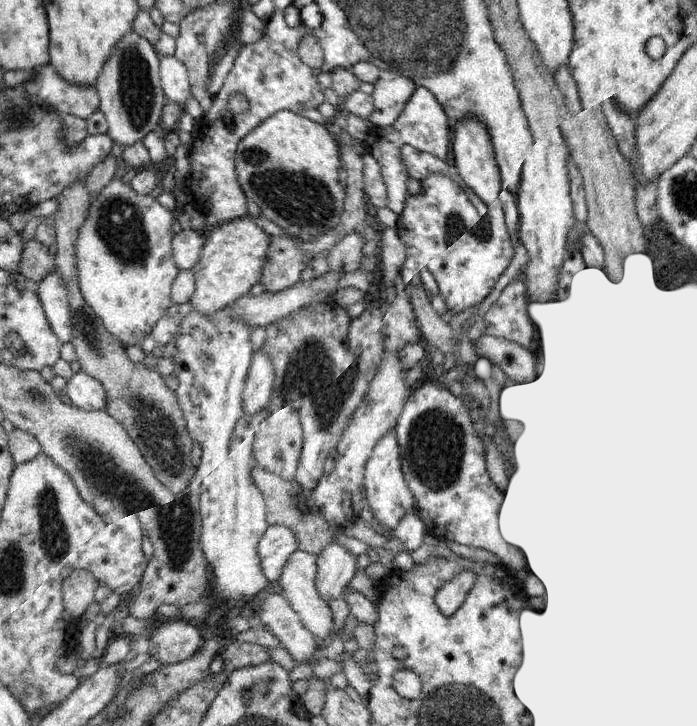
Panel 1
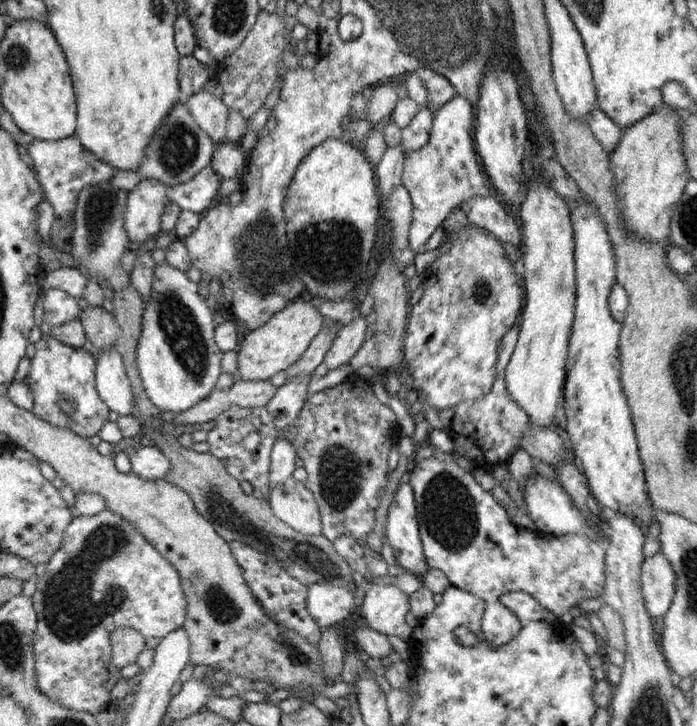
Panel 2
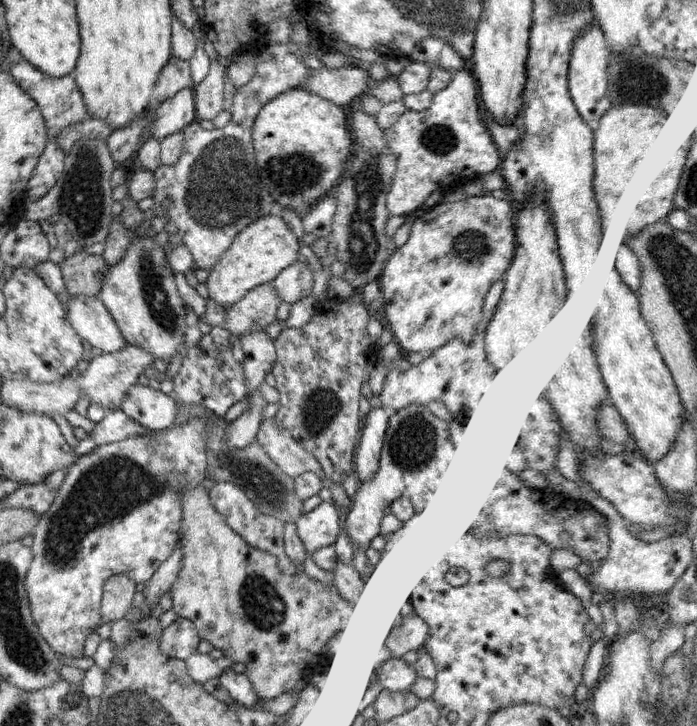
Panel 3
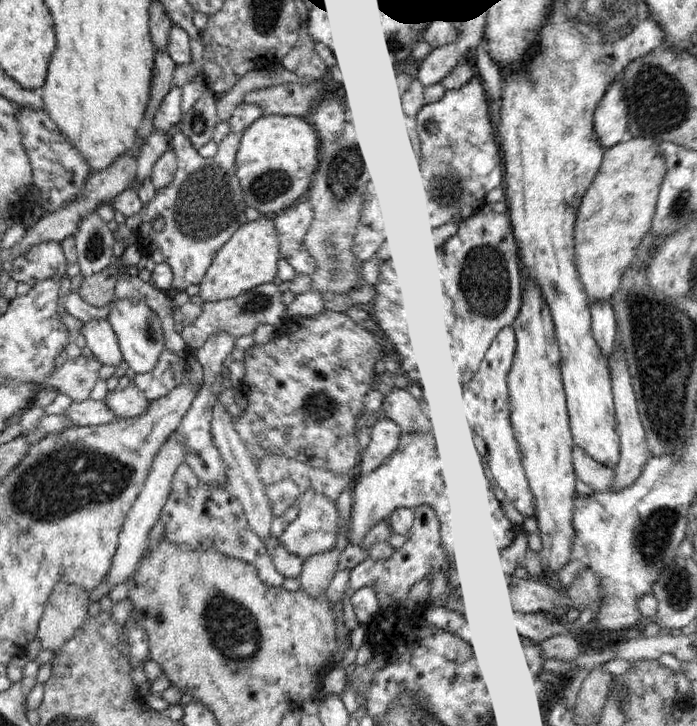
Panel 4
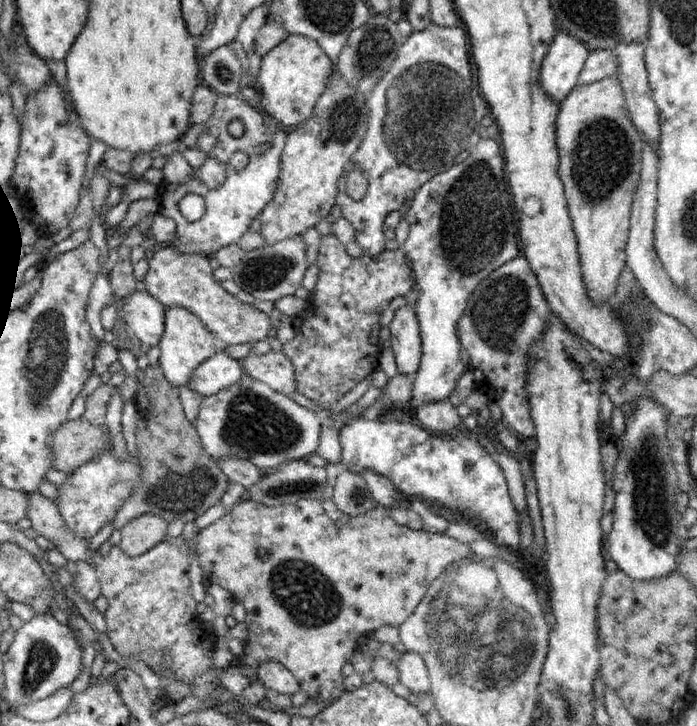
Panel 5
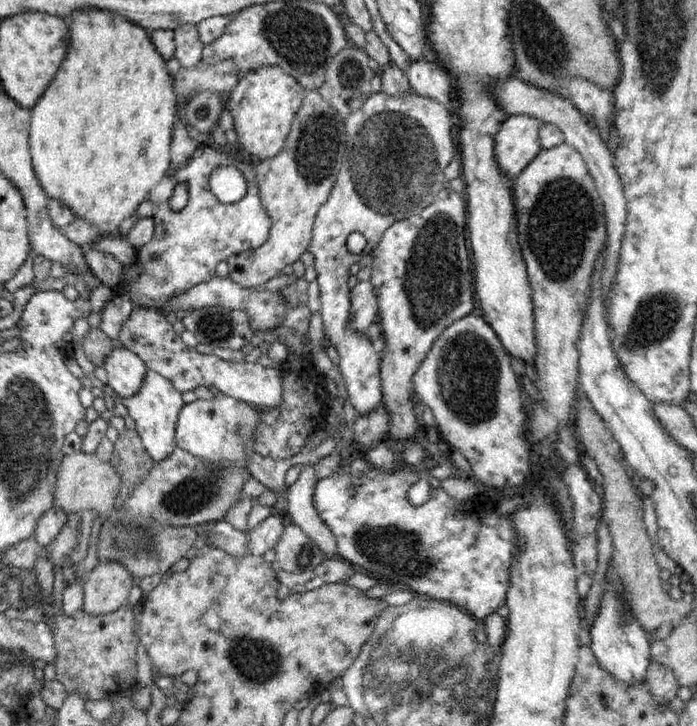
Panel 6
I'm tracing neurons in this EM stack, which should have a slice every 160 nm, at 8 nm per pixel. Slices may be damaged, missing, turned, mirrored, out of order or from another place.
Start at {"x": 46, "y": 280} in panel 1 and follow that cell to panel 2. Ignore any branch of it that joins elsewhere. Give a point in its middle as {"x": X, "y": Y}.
{"x": 114, "y": 387}

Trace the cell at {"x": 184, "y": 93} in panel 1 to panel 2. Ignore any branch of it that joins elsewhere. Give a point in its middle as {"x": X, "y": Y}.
{"x": 212, "y": 115}

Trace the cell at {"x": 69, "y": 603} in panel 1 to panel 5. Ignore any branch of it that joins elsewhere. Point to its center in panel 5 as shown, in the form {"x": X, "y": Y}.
{"x": 143, "y": 534}

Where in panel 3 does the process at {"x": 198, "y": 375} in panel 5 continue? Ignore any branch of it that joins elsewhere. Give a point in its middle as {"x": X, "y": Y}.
{"x": 150, "y": 407}

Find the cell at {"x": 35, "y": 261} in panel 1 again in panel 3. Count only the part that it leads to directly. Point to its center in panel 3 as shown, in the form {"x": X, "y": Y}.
{"x": 82, "y": 275}

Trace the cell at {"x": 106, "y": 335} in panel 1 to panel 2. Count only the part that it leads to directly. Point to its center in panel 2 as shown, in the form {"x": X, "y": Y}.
{"x": 219, "y": 499}

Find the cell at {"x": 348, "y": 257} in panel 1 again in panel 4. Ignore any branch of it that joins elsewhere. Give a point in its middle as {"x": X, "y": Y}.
{"x": 239, "y": 317}

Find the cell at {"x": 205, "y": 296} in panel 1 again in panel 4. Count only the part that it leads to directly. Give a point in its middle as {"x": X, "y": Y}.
{"x": 249, "y": 260}

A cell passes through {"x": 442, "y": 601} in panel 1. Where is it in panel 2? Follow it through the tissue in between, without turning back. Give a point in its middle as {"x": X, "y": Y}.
{"x": 464, "y": 534}

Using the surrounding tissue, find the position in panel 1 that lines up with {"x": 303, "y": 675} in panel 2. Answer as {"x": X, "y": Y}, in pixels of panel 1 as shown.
{"x": 253, "y": 611}

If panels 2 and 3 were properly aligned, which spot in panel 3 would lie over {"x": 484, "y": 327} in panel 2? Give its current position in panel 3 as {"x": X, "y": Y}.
{"x": 475, "y": 266}

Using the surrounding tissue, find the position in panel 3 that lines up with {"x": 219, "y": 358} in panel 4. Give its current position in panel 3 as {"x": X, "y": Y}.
{"x": 244, "y": 354}

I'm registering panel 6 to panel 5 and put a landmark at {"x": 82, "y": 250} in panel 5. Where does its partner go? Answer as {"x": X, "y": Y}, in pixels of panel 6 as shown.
{"x": 43, "y": 299}

